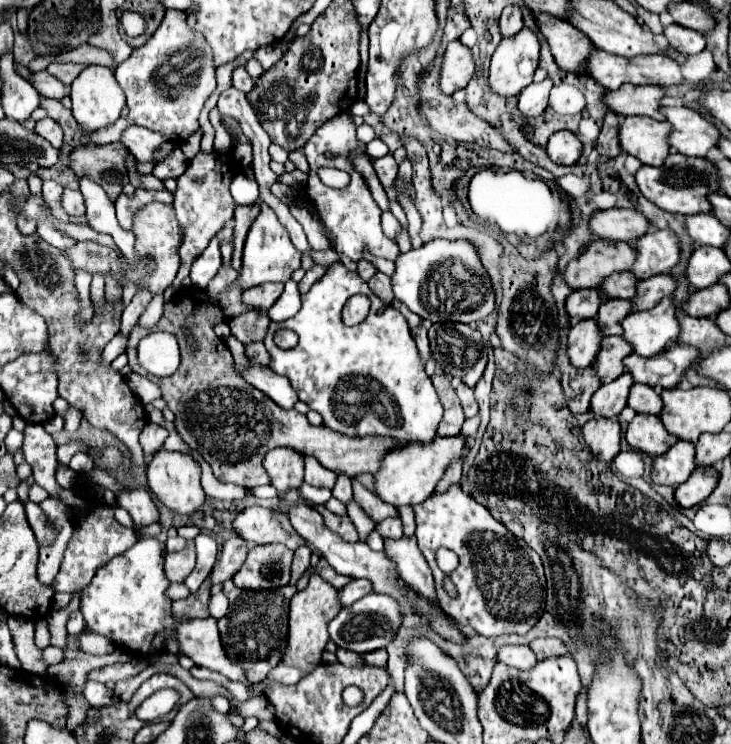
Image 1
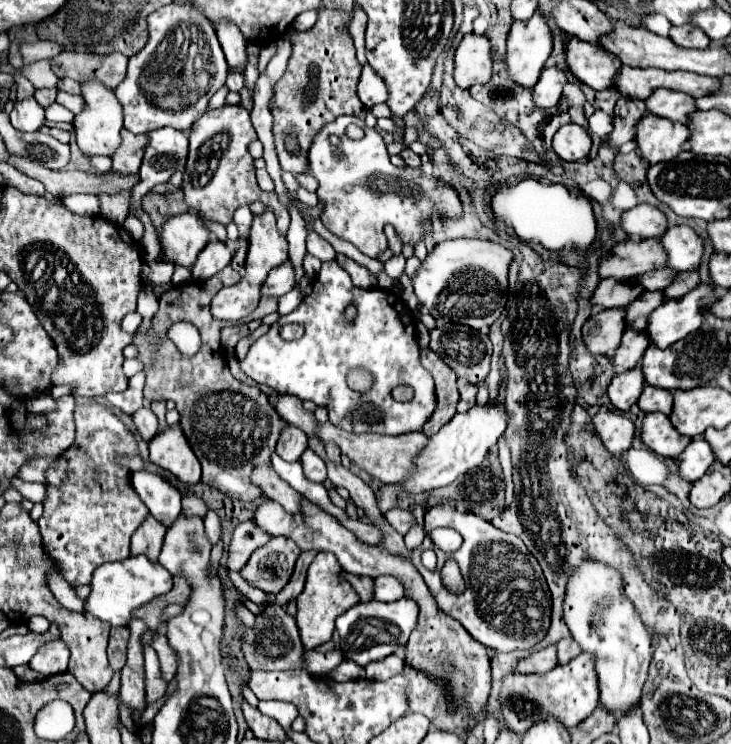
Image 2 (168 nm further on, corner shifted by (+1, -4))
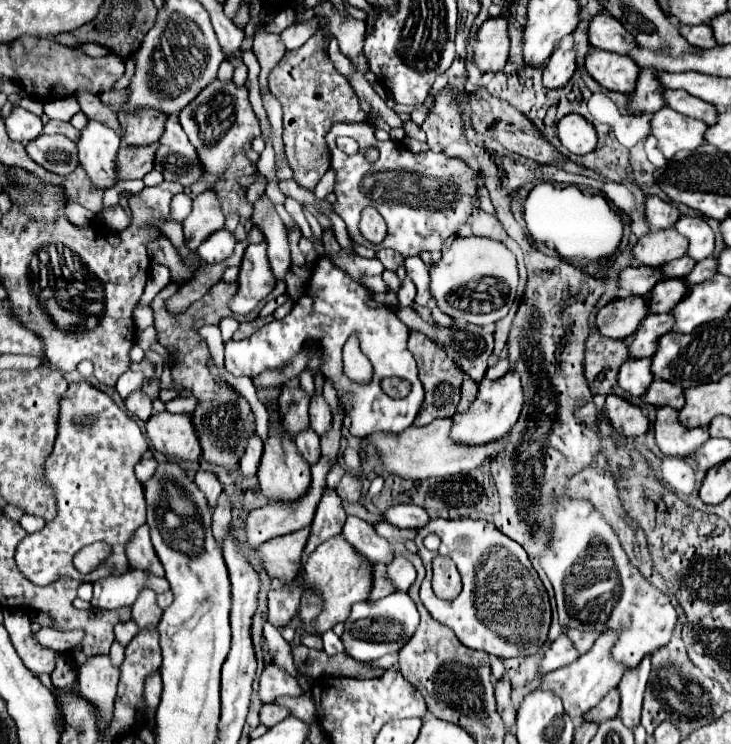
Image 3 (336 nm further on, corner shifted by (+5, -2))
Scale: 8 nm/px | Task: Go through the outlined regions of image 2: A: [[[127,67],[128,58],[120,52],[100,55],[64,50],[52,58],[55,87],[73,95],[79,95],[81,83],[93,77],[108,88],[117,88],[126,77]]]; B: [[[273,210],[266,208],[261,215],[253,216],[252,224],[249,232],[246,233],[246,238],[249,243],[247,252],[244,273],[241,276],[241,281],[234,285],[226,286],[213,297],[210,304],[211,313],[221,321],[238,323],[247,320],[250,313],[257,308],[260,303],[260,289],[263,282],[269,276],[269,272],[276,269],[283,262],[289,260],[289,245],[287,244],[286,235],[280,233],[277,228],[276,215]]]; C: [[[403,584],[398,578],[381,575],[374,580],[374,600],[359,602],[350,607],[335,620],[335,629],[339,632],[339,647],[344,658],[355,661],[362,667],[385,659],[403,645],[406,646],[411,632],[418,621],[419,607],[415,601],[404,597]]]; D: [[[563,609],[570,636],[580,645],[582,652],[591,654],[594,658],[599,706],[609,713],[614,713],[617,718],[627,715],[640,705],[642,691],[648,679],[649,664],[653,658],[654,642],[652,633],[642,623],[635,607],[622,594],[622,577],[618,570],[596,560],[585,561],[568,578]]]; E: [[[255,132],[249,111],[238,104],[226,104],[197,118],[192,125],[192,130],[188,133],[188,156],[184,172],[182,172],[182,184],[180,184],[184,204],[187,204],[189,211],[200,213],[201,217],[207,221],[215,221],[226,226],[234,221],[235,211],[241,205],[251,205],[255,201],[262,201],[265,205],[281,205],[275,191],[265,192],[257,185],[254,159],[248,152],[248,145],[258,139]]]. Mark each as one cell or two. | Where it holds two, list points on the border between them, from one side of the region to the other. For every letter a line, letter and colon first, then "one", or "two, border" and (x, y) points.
A: two, border (55, 79), (58, 77), (69, 77), (80, 84)
B: one
C: two, border (403, 596), (390, 601), (373, 600)
D: one
E: one

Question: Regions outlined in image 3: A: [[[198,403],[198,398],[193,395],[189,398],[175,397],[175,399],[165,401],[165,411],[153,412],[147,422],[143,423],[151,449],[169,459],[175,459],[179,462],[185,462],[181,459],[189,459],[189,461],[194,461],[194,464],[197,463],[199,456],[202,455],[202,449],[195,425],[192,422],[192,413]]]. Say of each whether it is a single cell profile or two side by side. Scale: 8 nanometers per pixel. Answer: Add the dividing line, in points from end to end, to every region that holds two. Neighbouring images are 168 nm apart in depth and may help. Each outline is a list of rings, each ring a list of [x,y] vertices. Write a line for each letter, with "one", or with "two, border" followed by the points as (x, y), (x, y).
A: two, border (165, 410), (170, 412), (188, 412), (191, 414)

